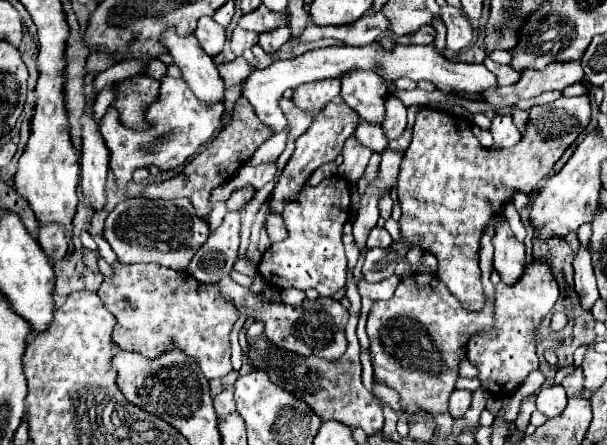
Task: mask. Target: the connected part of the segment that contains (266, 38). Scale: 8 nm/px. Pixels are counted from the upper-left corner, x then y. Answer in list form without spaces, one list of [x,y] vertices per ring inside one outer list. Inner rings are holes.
[[[279,27],[279,29],[273,29],[273,31],[267,31],[267,33],[261,33],[259,35],[259,47],[269,53],[269,51],[277,51],[283,43],[287,43],[291,39],[291,31],[289,27]]]

